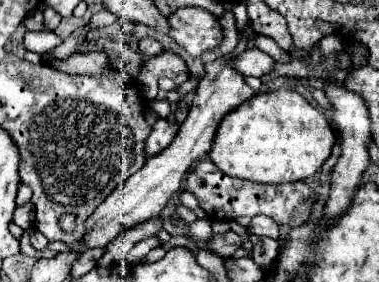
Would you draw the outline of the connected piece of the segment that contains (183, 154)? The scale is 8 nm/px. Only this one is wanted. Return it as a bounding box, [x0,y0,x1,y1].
[81,56,257,248]

